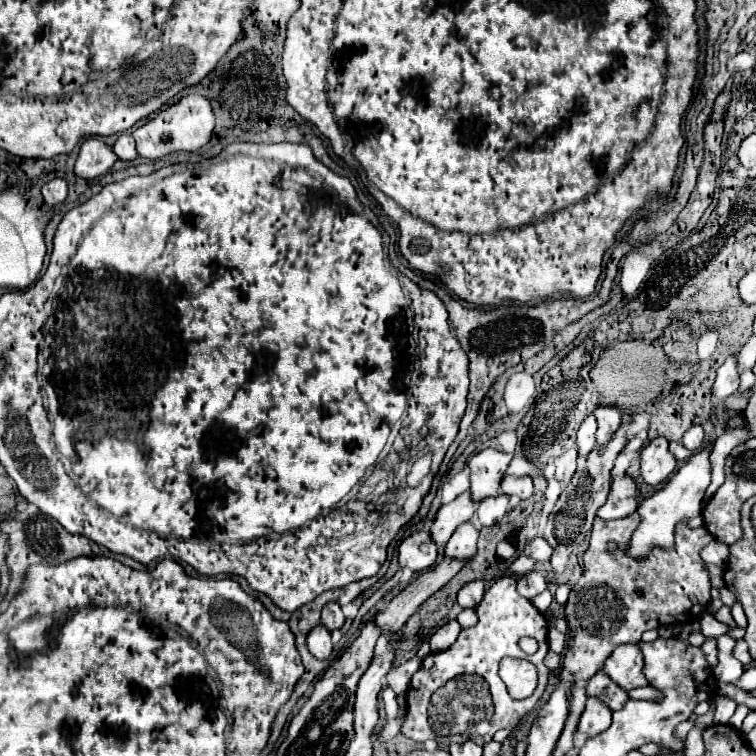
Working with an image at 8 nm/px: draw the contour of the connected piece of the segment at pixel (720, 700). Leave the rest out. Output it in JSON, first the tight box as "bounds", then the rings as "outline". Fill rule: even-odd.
{"bounds":[714,696,737,725],"outline":[[[717,696],[714,723],[723,725],[728,724],[729,719],[735,712],[736,706],[737,703],[727,696]]]}

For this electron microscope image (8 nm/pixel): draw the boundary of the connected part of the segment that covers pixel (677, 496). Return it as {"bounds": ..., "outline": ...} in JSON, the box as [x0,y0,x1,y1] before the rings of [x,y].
{"bounds":[626,446,710,562],"outline":[[[706,446],[700,452],[692,454],[684,462],[684,466],[670,478],[670,482],[662,490],[654,492],[650,498],[646,498],[638,506],[640,524],[632,532],[632,538],[630,538],[628,546],[626,546],[626,552],[628,552],[630,558],[634,558],[634,560],[640,562],[654,548],[670,548],[670,546],[674,546],[676,524],[690,522],[692,518],[700,516],[700,512],[702,512],[702,498],[704,498],[704,492],[706,492],[706,488],[710,484],[710,462],[708,462],[708,454],[710,454],[710,446]]]}

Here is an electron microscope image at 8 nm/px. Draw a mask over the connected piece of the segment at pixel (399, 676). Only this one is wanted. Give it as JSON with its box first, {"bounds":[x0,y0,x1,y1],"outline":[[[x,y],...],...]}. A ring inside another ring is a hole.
{"bounds":[386,656,422,694],"outline":[[[416,656],[416,658],[410,658],[408,662],[404,662],[404,664],[400,664],[400,666],[394,666],[394,668],[388,672],[388,676],[386,676],[388,686],[390,686],[396,694],[404,694],[404,692],[408,690],[408,686],[410,686],[412,676],[420,670],[420,666],[422,666],[422,660],[420,660],[418,656]]]}

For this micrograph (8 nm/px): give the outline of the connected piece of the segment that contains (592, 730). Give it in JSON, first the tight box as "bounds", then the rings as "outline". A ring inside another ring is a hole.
{"bounds":[578,698,612,738],"outline":[[[588,698],[586,710],[582,712],[582,718],[578,724],[578,732],[592,738],[604,732],[610,726],[610,722],[612,722],[612,710],[606,710],[602,702],[594,702],[594,698]]]}

